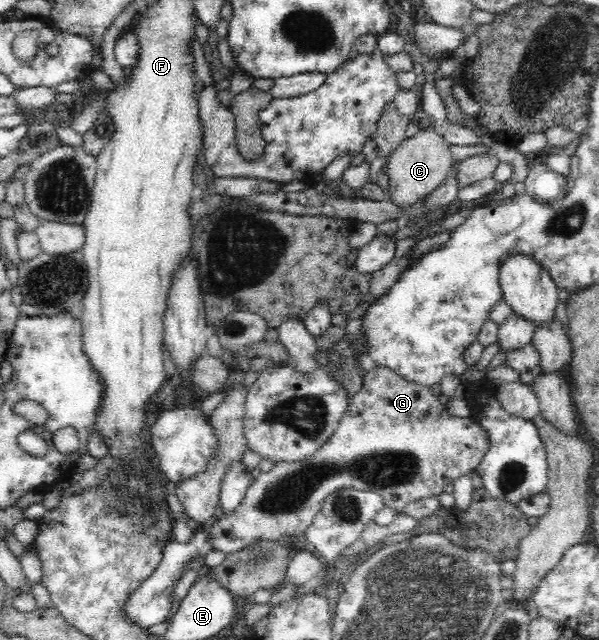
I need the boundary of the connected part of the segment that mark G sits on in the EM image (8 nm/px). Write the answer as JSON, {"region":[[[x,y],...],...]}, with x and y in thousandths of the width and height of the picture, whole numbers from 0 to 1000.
{"region":[[[626,573],[616,578],[614,586],[609,586],[606,592],[606,603],[583,622],[581,639],[578,639],[576,647],[571,648],[558,680],[553,680],[551,686],[544,688],[544,692],[539,694],[539,698],[531,702],[528,711],[521,713],[518,717],[499,719],[497,723],[487,720],[486,723],[457,725],[456,733],[434,741],[431,747],[419,752],[417,759],[412,763],[409,778],[404,780],[404,784],[384,803],[374,803],[364,811],[359,809],[349,819],[337,823],[346,833],[351,859],[362,858],[364,861],[371,861],[371,864],[381,866],[391,861],[401,861],[404,855],[416,853],[417,848],[427,845],[457,845],[466,844],[467,839],[484,836],[506,838],[509,828],[523,817],[528,805],[534,800],[541,780],[548,777],[548,773],[558,772],[558,767],[571,766],[573,763],[589,763],[599,767],[628,770],[634,773],[639,791],[651,792],[651,795],[658,795],[658,798],[666,802],[671,802],[674,792],[683,786],[740,772],[745,759],[756,756],[765,745],[785,741],[798,733],[815,702],[813,677],[803,666],[791,661],[791,656],[785,652],[751,652],[751,648],[748,648],[748,658],[741,661],[741,658],[738,658],[741,648],[718,648],[721,627],[728,627],[728,620],[721,617],[720,605],[708,605],[705,600],[691,598],[686,594],[676,594],[671,588],[666,588],[663,581],[651,580],[646,573]]]}

